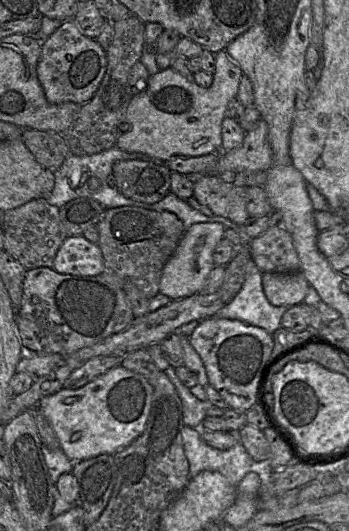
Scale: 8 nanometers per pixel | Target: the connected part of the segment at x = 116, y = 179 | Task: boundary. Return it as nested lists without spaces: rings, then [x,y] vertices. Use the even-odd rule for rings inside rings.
[[[119,160],[113,164],[107,182],[127,198],[153,204],[170,192],[171,172],[166,165],[150,161]]]

